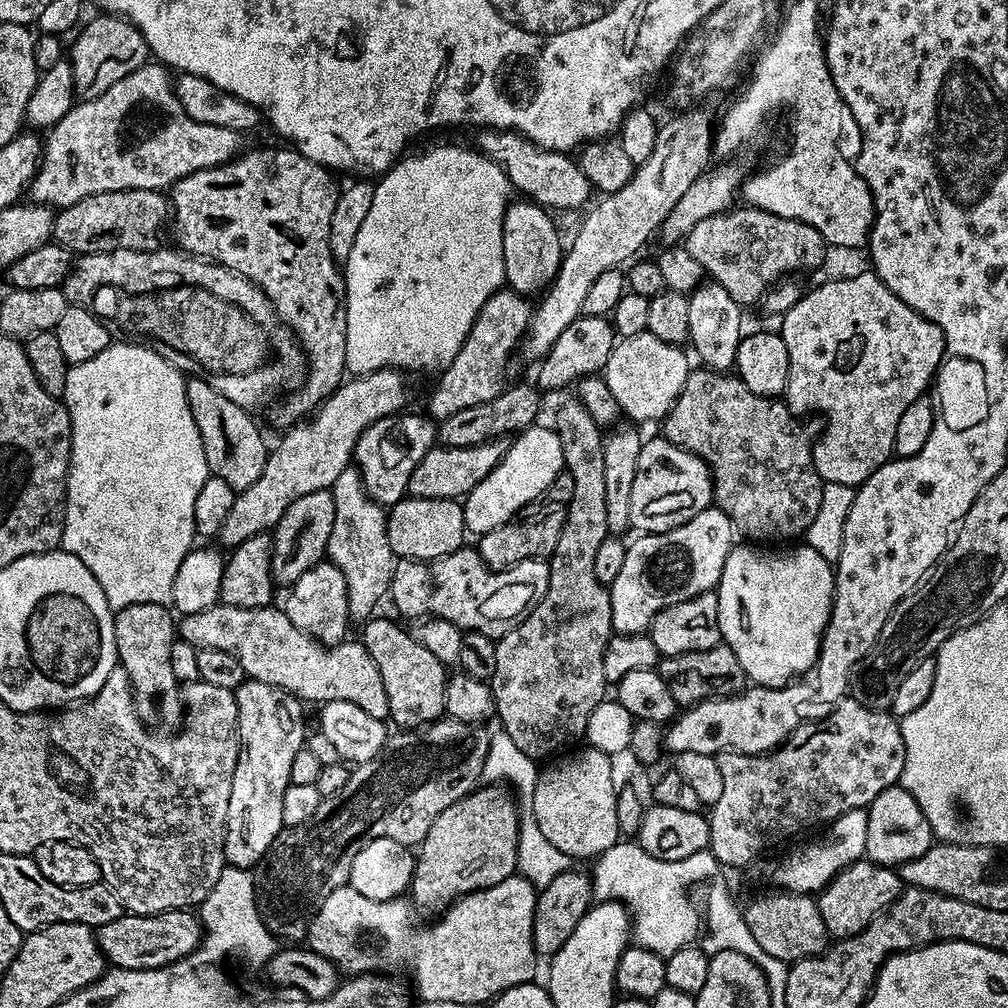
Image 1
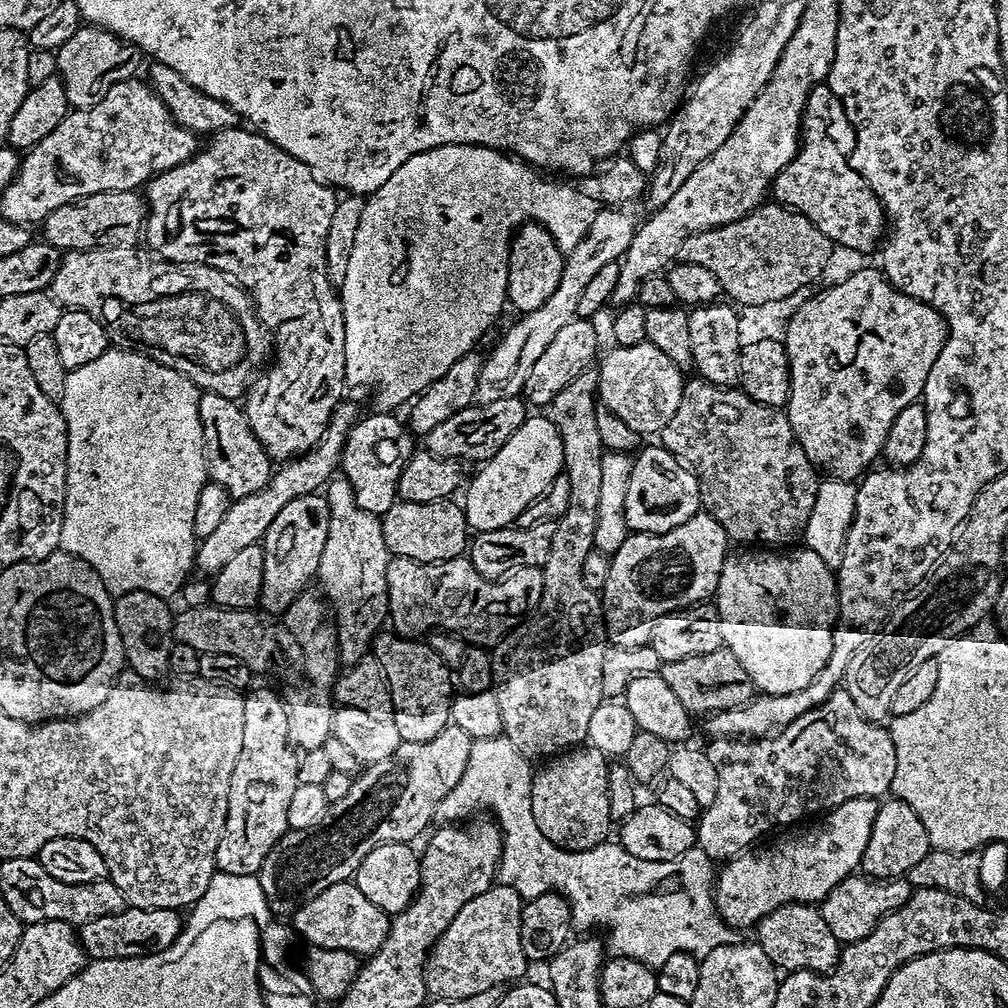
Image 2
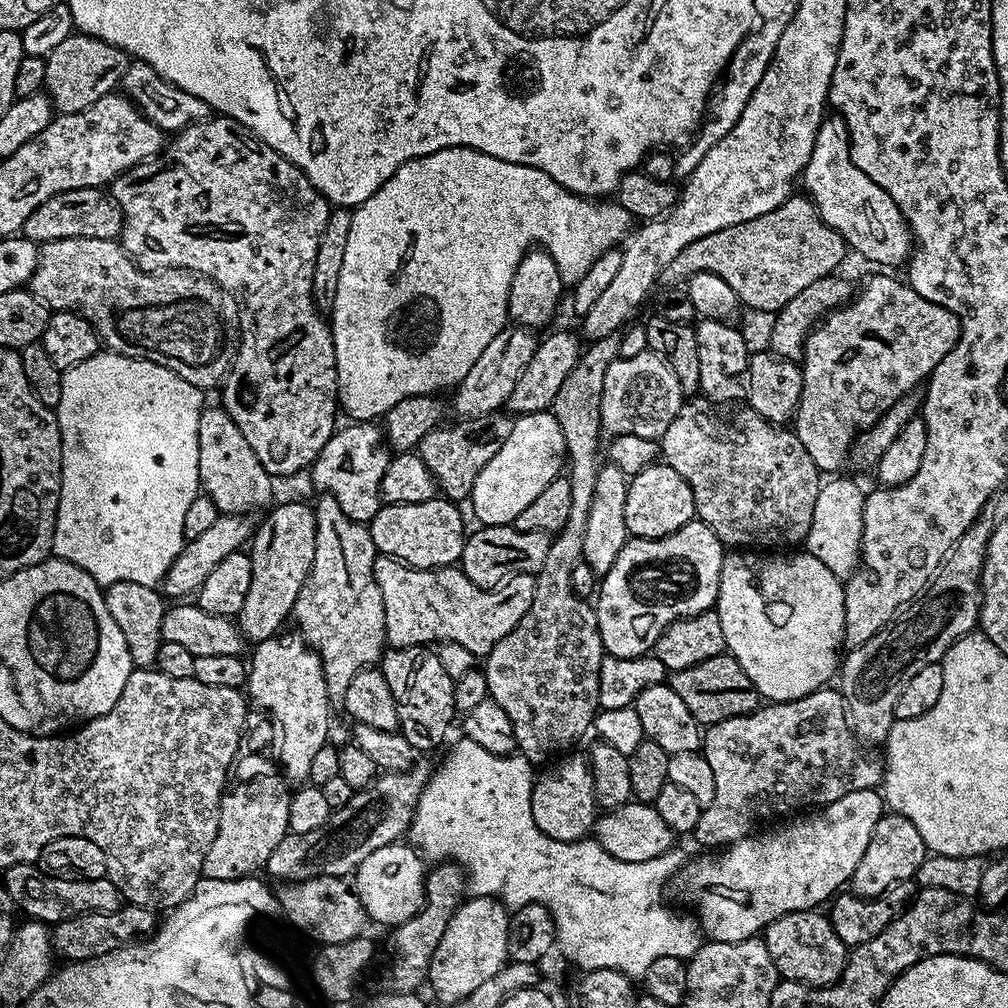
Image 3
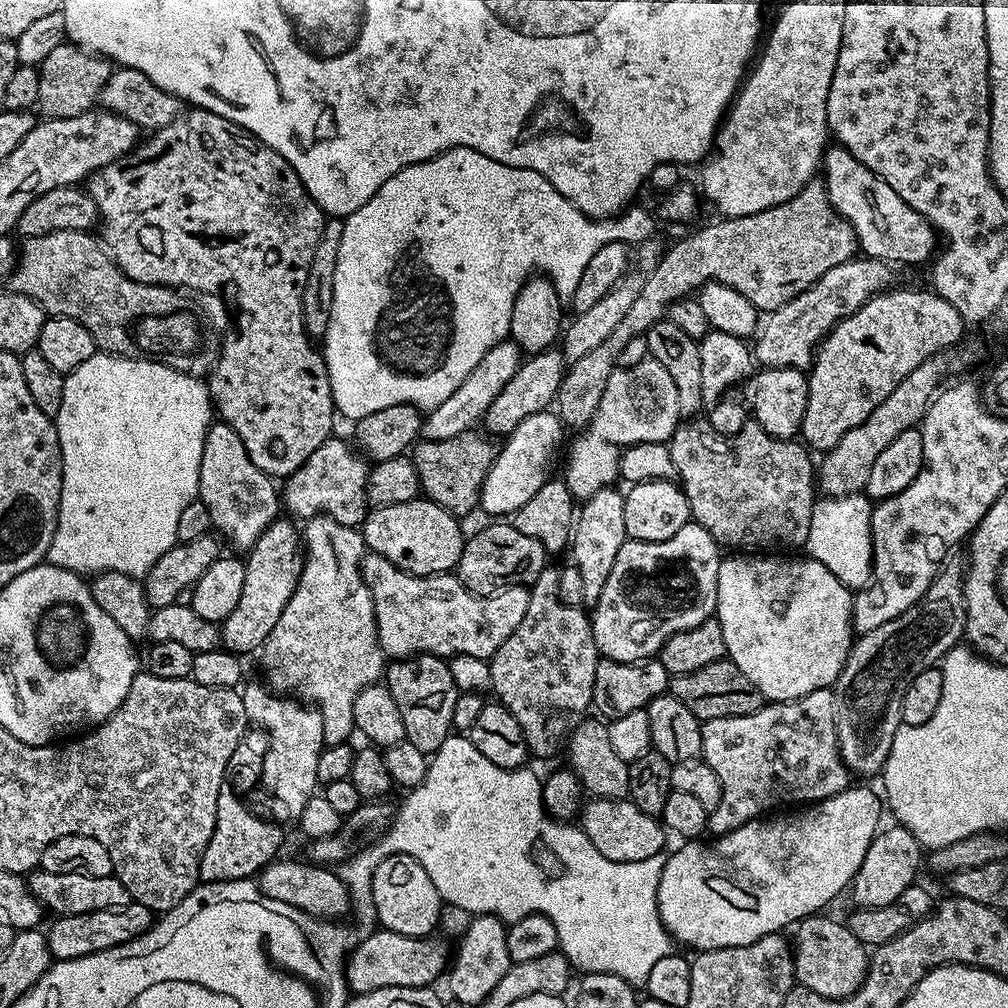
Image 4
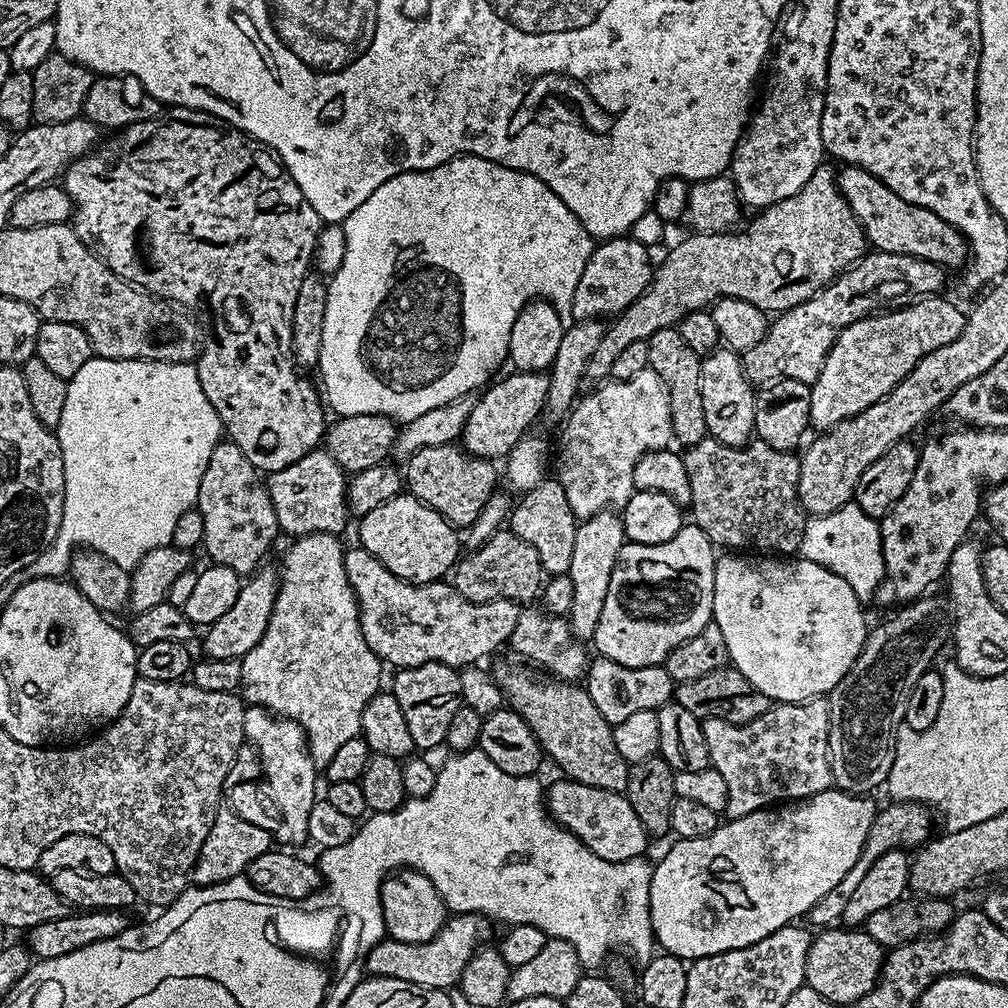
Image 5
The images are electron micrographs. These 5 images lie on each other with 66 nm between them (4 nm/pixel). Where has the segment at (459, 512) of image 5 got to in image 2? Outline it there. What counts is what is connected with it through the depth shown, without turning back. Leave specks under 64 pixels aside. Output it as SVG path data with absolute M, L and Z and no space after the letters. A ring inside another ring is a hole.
M520 396L510 398L498 398L498 402L489 404L477 404L475 402L467 408L458 410L458 414L450 414L446 422L434 426L422 437L422 444L427 451L444 460L478 460L485 462L498 453L498 450L505 446L507 440L530 415L530 408Z

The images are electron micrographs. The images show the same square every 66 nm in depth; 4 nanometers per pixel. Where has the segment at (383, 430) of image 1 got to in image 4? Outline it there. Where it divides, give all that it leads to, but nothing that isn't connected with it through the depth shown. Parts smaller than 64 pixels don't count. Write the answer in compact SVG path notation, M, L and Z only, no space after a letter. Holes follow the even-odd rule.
M329 438L322 446L318 446L318 450L314 450L314 454L310 454L310 458L306 458L306 462L302 462L302 466L298 466L298 470L294 470L292 475L283 481L282 504L287 511L289 508L293 512L293 517L315 518L321 514L338 514L341 524L360 526L363 525L364 517L370 508L368 495L364 493L370 468L365 457L349 441L348 445L346 441L336 439Z

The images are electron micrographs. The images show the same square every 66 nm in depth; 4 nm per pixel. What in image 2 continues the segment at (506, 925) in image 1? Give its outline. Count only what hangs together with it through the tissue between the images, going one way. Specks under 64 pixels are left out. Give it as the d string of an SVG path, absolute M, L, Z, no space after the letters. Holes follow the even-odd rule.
M354 882L326 886L322 894L305 900L295 909L296 932L304 942L322 946L326 950L346 950L367 958L382 946L388 933L389 913L383 912ZM497 883L486 890L486 894L478 894L478 898L466 902L466 906L458 910L458 918L446 926L446 934L438 938L428 953L424 977L429 997L467 998L481 990L508 986L519 981L523 977L520 975L530 968L530 962L522 950L521 907L520 895L502 883Z

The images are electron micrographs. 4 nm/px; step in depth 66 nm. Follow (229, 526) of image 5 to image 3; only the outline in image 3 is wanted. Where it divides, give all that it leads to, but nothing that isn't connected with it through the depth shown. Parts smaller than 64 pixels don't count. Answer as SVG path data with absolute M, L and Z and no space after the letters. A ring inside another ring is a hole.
M208 406L200 413L198 446L200 487L221 514L248 514L251 508L273 503L273 477L268 475L262 462L258 462L258 454L250 450L250 442L246 442L242 430L238 430L234 418L230 418L223 407Z

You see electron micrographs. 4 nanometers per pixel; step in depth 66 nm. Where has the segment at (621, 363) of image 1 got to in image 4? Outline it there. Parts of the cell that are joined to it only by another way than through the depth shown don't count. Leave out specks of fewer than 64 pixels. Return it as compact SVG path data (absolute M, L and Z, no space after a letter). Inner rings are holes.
M647 358L629 368L617 367L602 390L594 418L573 435L576 437L568 448L562 479L572 497L583 502L598 490L613 487L620 475L620 453L624 449L642 442L667 441L668 419L679 416L680 396L674 380L657 360Z

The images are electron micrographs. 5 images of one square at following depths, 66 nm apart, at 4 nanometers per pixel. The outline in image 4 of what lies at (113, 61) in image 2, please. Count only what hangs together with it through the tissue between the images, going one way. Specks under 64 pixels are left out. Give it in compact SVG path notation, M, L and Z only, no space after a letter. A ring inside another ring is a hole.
M71 42L59 44L38 65L39 89L37 111L41 117L50 120L74 118L79 114L91 111L99 101L102 86L113 72L111 61L95 53L84 51Z

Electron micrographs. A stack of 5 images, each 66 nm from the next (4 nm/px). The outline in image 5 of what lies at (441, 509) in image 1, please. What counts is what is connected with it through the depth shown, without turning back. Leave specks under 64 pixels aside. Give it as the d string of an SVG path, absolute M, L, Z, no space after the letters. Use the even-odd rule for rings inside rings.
M401 494L390 498L390 502L382 502L382 506L370 510L370 514L359 517L358 522L364 525L363 548L374 554L386 570L395 572L400 580L427 582L441 579L453 571L454 558L462 552L461 533L451 524L445 524L441 515L430 510L430 506L410 494Z

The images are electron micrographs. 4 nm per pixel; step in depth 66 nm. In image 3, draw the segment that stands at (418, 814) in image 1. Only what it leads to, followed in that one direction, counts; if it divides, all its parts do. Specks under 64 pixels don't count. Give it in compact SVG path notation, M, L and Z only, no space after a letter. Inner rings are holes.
M412 766L399 772L384 772L366 788L353 791L350 802L346 806L335 809L333 814L322 828L310 830L306 834L289 832L278 842L278 850L270 854L268 859L267 875L277 876L277 881L291 882L293 880L309 880L315 876L339 876L348 878L355 873L357 866L374 854L374 850L382 850L382 846L395 844L407 833L418 806L418 798L428 784L429 769Z

